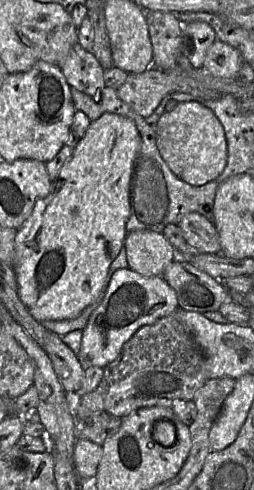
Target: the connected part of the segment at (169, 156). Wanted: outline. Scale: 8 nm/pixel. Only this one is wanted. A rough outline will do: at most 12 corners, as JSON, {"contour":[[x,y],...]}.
{"contour":[[180,102],[159,118],[170,170],[201,186],[224,171],[228,148],[214,112]]}

